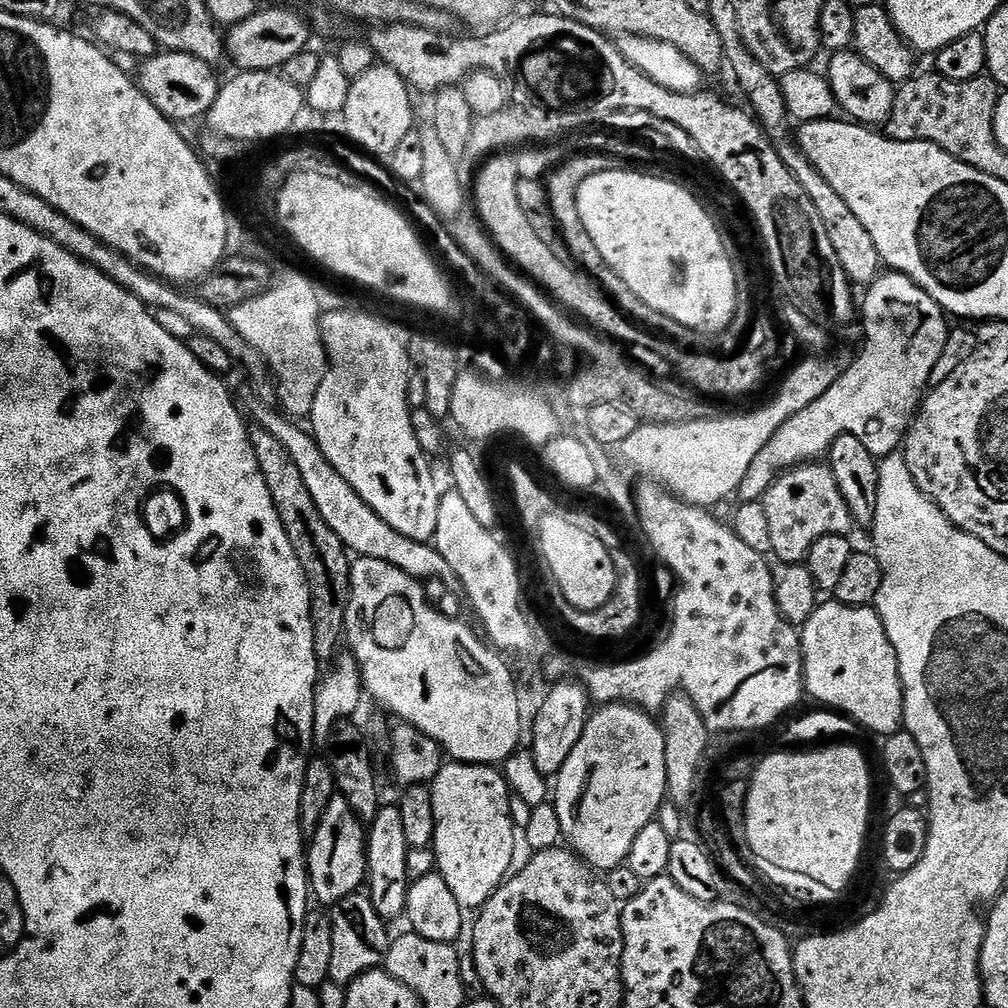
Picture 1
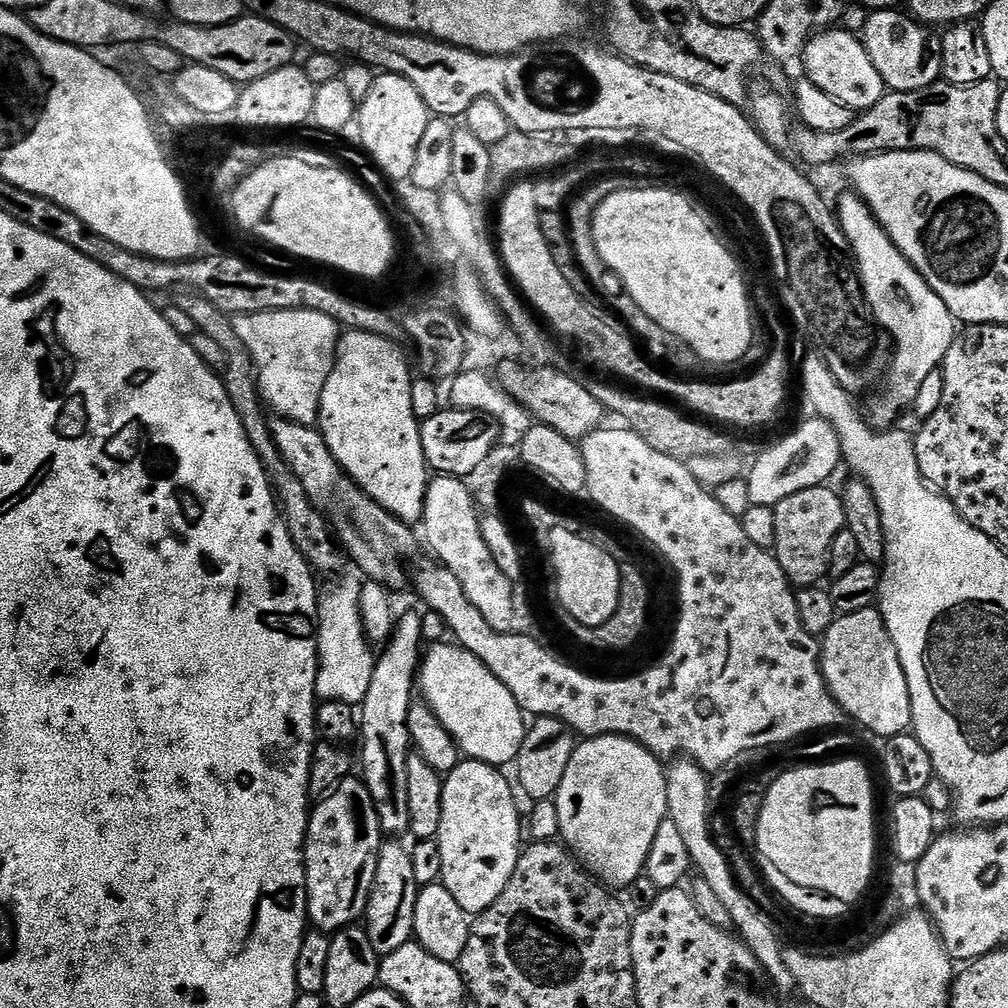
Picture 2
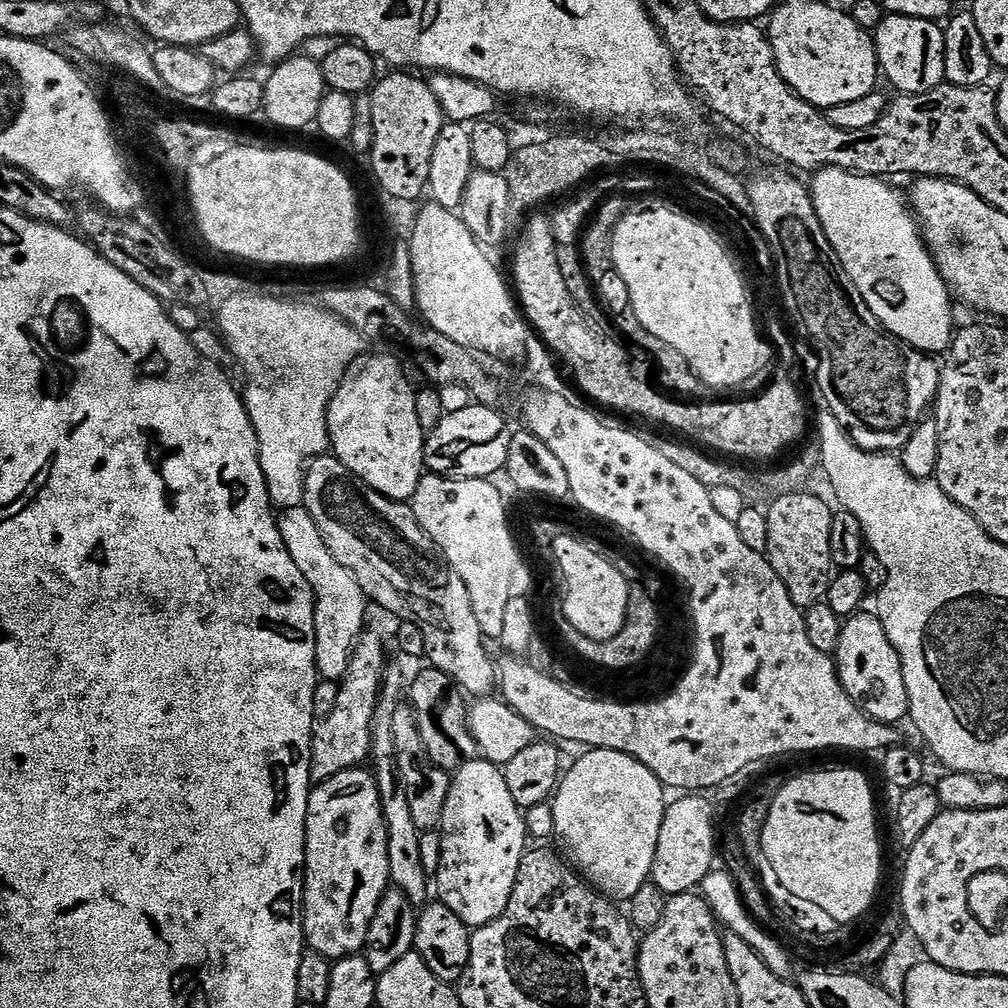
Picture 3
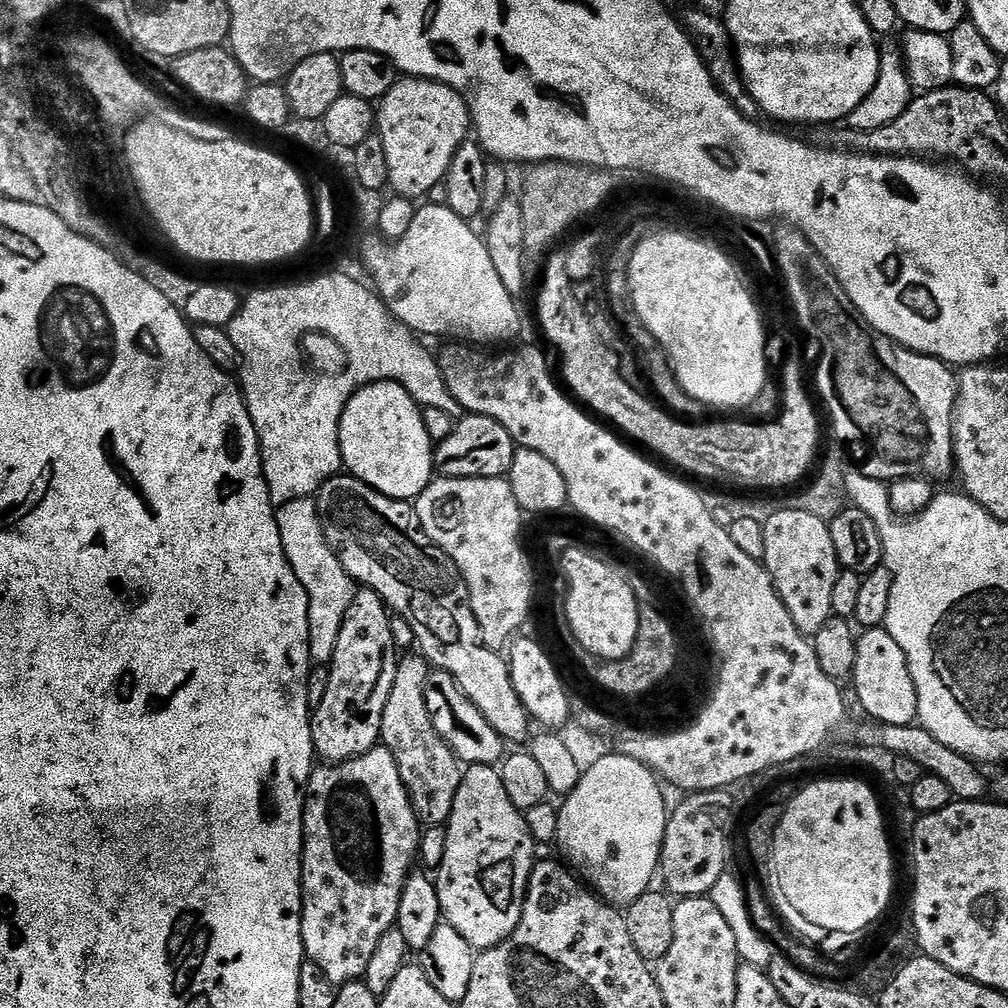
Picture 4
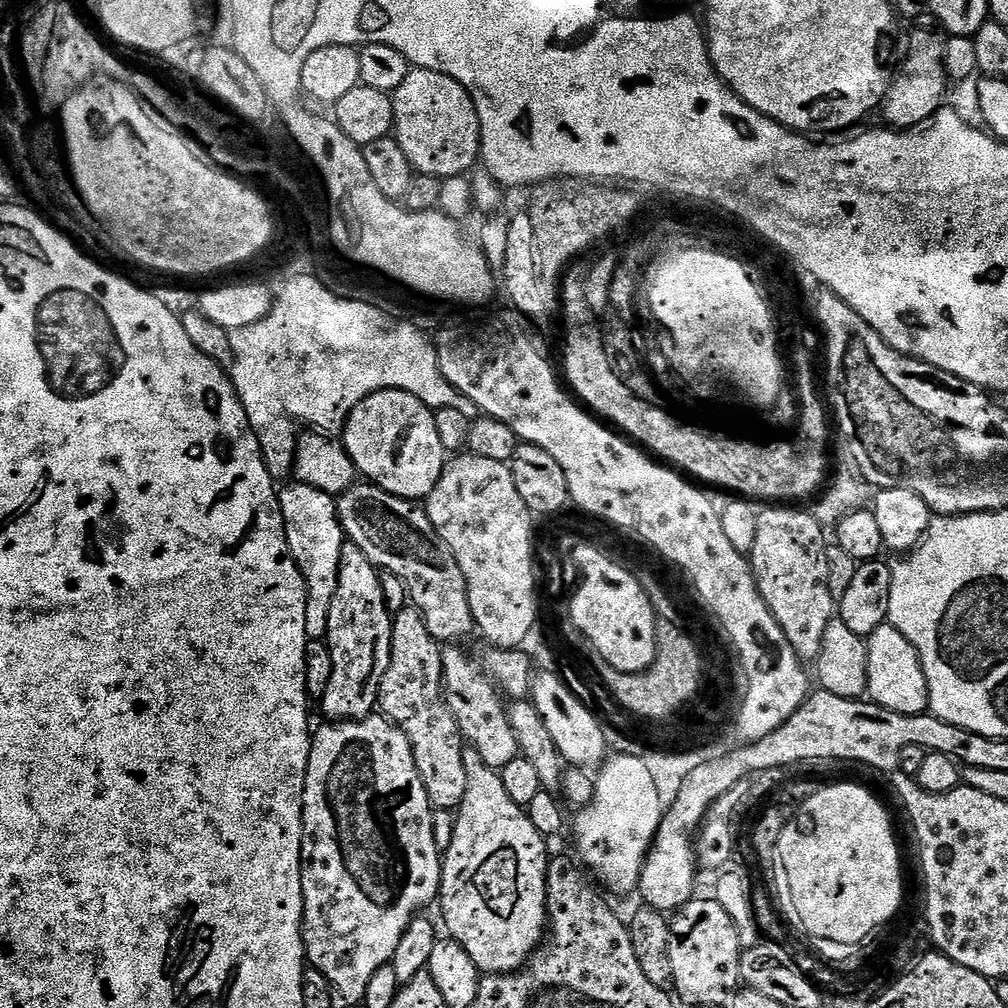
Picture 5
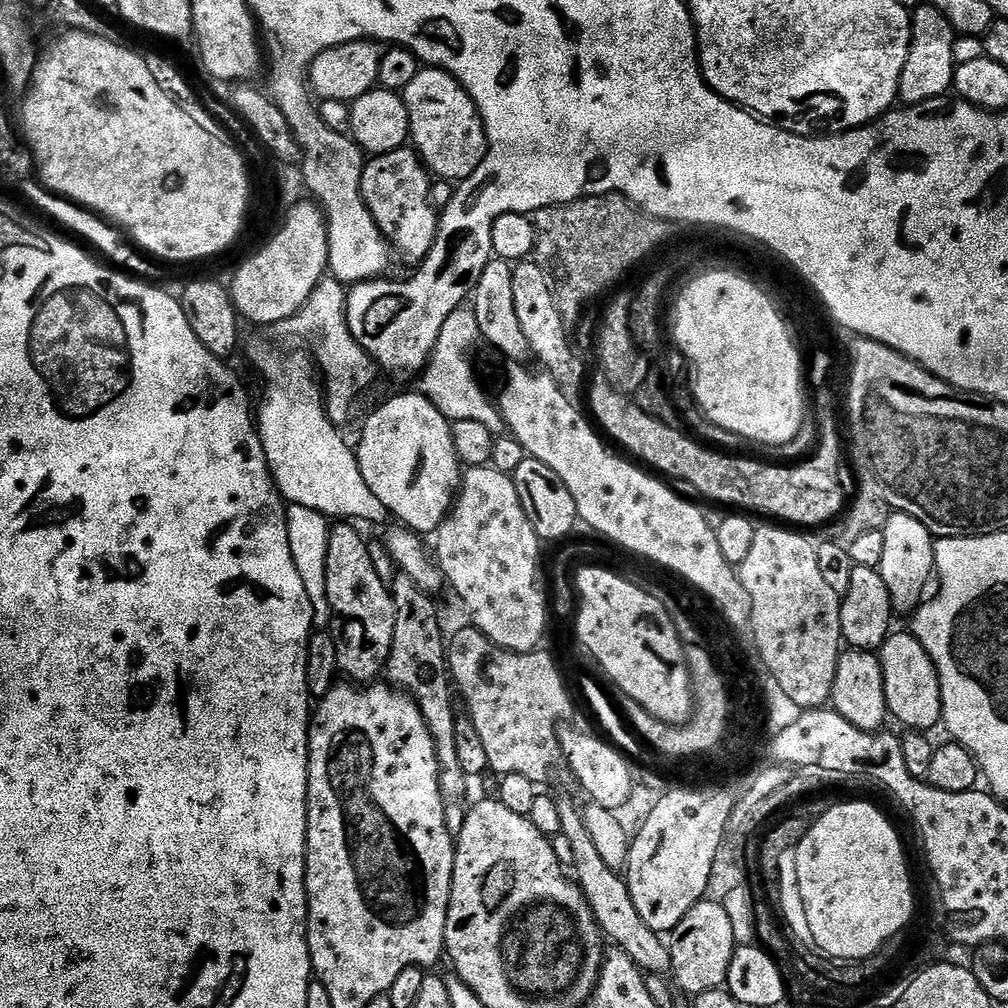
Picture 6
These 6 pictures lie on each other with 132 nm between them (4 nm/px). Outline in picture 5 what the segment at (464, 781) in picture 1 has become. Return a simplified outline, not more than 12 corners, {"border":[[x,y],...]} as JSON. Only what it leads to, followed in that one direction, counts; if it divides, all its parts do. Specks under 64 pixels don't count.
{"border":[[475,763],[443,853],[447,935],[517,972],[548,926],[548,846]]}

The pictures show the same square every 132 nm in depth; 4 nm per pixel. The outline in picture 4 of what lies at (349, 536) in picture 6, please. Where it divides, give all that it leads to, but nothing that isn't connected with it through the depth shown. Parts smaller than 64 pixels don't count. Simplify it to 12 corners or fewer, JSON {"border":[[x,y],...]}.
{"border":[[353,595],[310,712],[329,765],[380,744],[398,663],[388,605]]}

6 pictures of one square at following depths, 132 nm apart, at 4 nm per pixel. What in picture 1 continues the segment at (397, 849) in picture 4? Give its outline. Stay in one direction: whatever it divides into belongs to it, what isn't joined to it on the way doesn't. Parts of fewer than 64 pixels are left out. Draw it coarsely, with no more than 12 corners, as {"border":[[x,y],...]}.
{"border":[[337,794],[306,848],[324,906],[361,891],[366,828]]}

